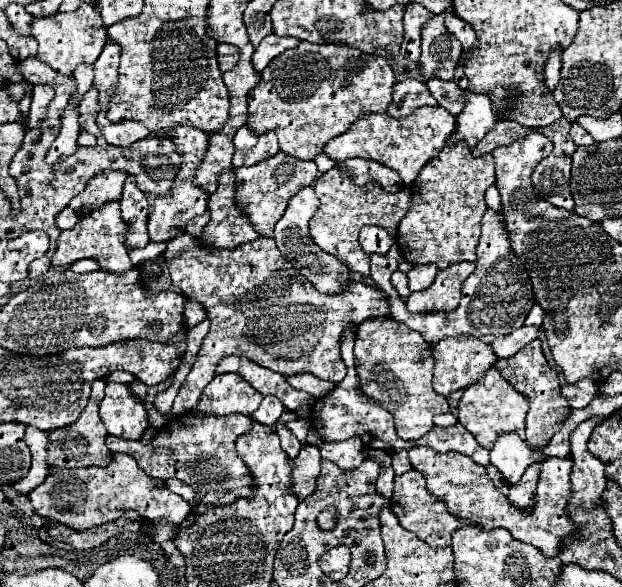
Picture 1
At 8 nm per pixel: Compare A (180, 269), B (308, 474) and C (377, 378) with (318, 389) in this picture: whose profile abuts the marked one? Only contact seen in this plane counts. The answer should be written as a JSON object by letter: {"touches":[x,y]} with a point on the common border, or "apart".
{"A":{"touches":[314,375]},"B":"apart","C":"apart"}

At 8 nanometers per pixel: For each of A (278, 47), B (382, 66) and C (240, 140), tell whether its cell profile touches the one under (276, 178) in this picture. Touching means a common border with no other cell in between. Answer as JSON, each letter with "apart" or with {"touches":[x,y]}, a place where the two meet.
{"A":"apart","B":{"touches":[295,156]},"C":"apart"}

